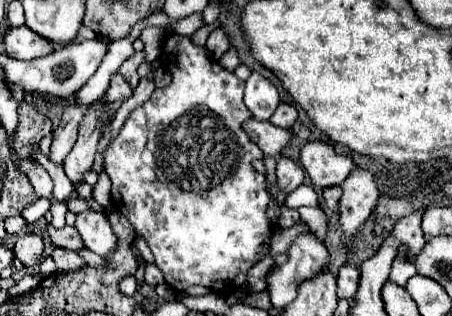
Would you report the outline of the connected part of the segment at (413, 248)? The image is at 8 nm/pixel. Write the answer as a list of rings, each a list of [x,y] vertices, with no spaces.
[[[422,210],[414,212],[412,216],[402,218],[402,220],[394,226],[394,230],[392,230],[392,234],[396,236],[396,240],[408,248],[408,254],[410,254],[412,258],[414,258],[416,254],[420,254],[420,250],[422,250],[424,244],[426,244],[424,234],[422,234],[422,230],[420,230],[420,220],[422,220]]]

